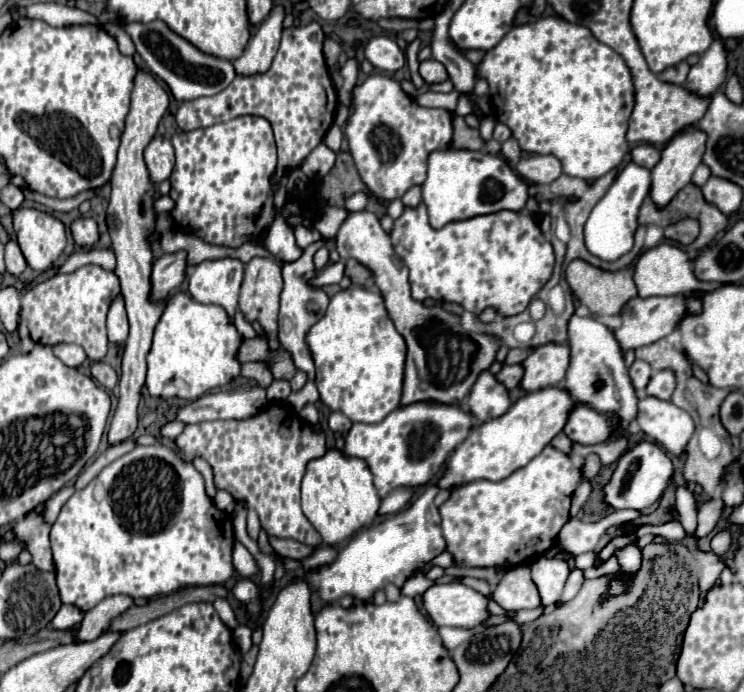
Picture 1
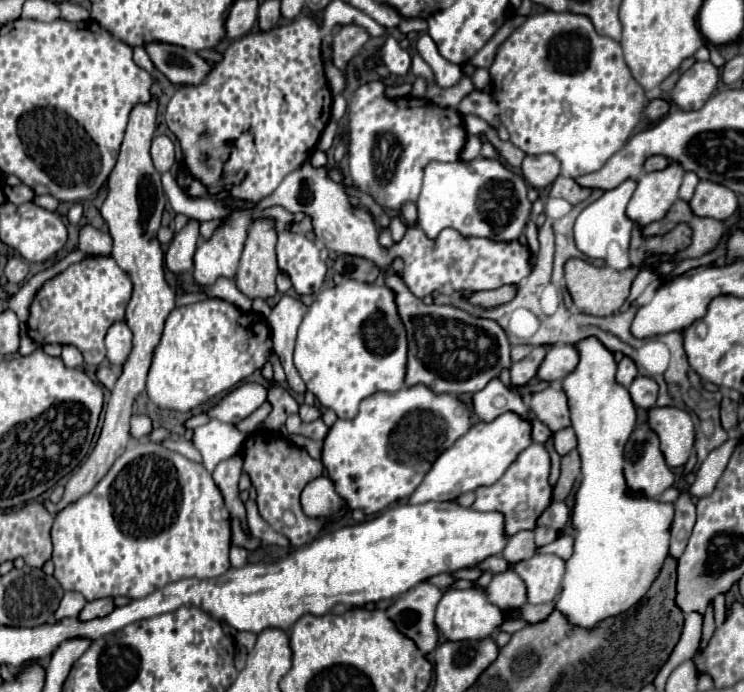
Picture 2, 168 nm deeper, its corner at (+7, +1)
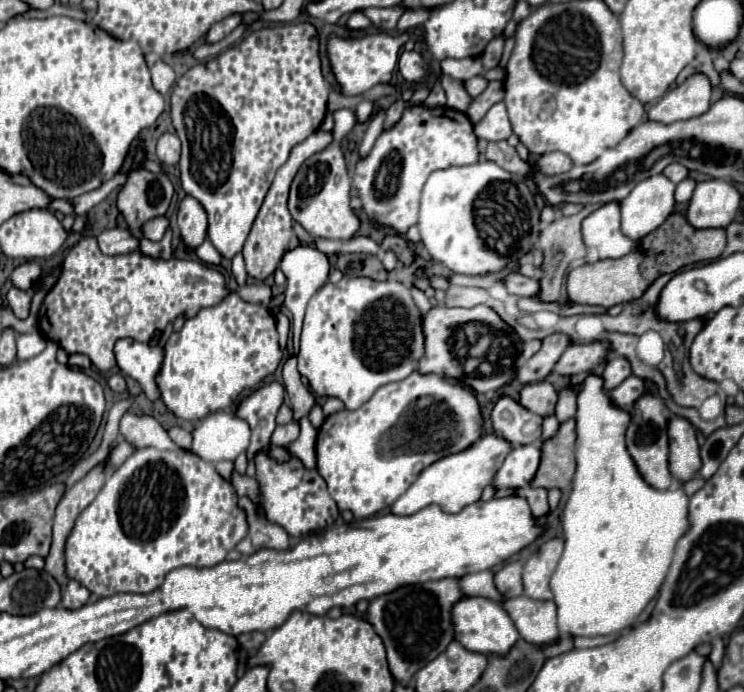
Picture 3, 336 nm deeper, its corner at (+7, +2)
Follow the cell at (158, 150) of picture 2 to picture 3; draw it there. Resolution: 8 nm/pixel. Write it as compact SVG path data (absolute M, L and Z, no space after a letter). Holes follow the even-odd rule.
M165 132L159 142L157 142L157 158L161 164L173 166L179 162L179 154L181 154L181 140L177 138L177 134Z

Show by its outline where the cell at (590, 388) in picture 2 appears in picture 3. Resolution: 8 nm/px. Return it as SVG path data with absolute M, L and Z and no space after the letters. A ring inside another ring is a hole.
M589 376L583 382L583 390L579 392L579 398L577 398L577 416L575 418L577 418L577 454L575 454L577 456L577 472L575 472L575 478L573 478L571 496L569 496L567 506L563 510L563 536L561 537L564 542L563 556L561 556L557 568L551 576L551 590L553 590L553 596L555 596L555 604L557 604L557 626L559 626L563 636L607 636L607 634L617 634L617 632L633 626L637 616L657 596L659 586L661 586L661 582L663 582L663 578L669 570L675 544L689 530L689 518L687 518L689 498L683 492L683 488L655 490L641 478L633 458L629 456L629 452L625 448L625 430L631 422L629 412L613 406L609 396L603 392L603 380L599 376Z

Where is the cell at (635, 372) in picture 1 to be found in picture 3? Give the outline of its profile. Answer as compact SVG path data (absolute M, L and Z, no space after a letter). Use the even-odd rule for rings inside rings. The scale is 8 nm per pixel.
M613 356L613 358L607 362L607 366L605 366L603 374L601 374L601 378L603 378L603 390L605 390L605 392L611 392L611 390L617 388L627 376L631 376L631 366L629 366L629 362L627 362L625 358Z

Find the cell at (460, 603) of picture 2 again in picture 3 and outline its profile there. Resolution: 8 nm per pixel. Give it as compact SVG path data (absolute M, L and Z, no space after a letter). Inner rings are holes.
M463 598L453 608L453 624L455 624L455 640L461 642L471 652L481 654L495 654L505 656L519 640L519 632L499 602L485 600L485 598Z

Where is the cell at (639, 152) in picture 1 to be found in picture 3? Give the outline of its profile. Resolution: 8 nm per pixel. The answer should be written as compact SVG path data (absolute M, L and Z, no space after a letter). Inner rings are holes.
M669 164L663 174L665 174L671 182L675 182L675 184L679 184L679 182L685 180L685 178L689 178L689 170L687 170L685 166L681 166L681 164Z

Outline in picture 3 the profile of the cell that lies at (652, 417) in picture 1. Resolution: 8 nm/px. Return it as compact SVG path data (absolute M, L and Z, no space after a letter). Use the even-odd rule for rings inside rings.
M685 418L669 422L669 468L679 482L689 482L701 468L695 428Z

